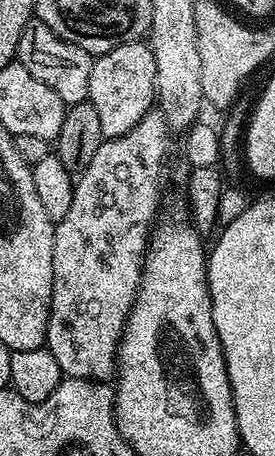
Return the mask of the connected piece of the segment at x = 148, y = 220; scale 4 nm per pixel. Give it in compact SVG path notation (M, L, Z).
M153 107L149 113L142 115L142 119L138 119L134 127L130 127L130 131L126 131L126 135L105 139L98 147L98 151L94 151L94 159L90 159L90 163L86 163L84 170L75 178L70 211L66 211L66 215L62 215L62 219L55 222L54 279L52 280L52 302L48 316L46 348L50 351L50 355L54 355L64 377L77 377L87 381L105 383L115 378L116 354L120 351L120 336L124 333L124 324L128 322L132 305L136 302L136 293L140 289L140 274L144 271L144 254L148 251L154 222L157 220L155 219L156 212L160 209L160 196L164 193L164 160L168 157L168 136L170 136L170 130L166 119L160 113L159 108Z

